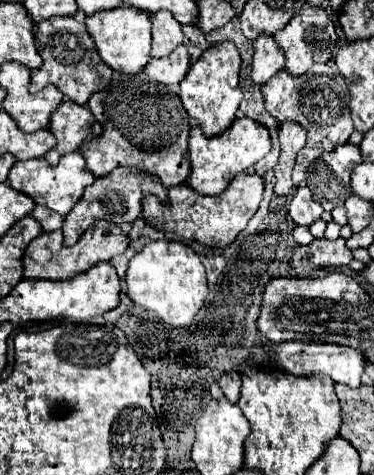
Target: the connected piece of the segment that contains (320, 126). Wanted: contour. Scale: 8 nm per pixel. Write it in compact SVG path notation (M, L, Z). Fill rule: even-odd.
M315 64L307 74L295 76L287 70L277 72L265 86L261 88L265 96L265 108L273 118L281 124L285 120L295 120L307 130L307 144L297 156L297 164L293 168L293 184L301 184L305 180L305 170L309 164L321 156L323 152L333 150L335 144L345 144L351 136L353 122L349 116L349 90L347 82L337 70L335 64Z

